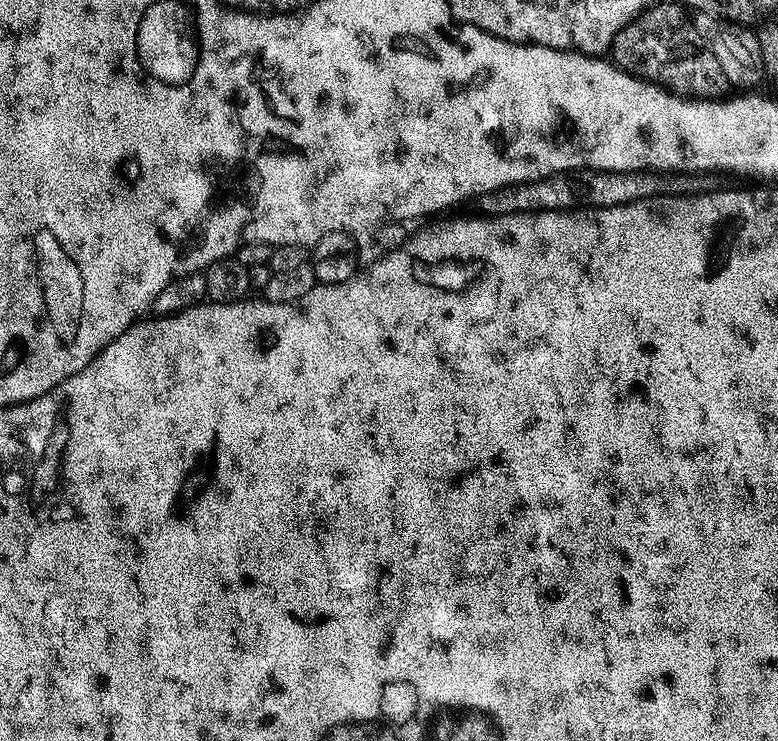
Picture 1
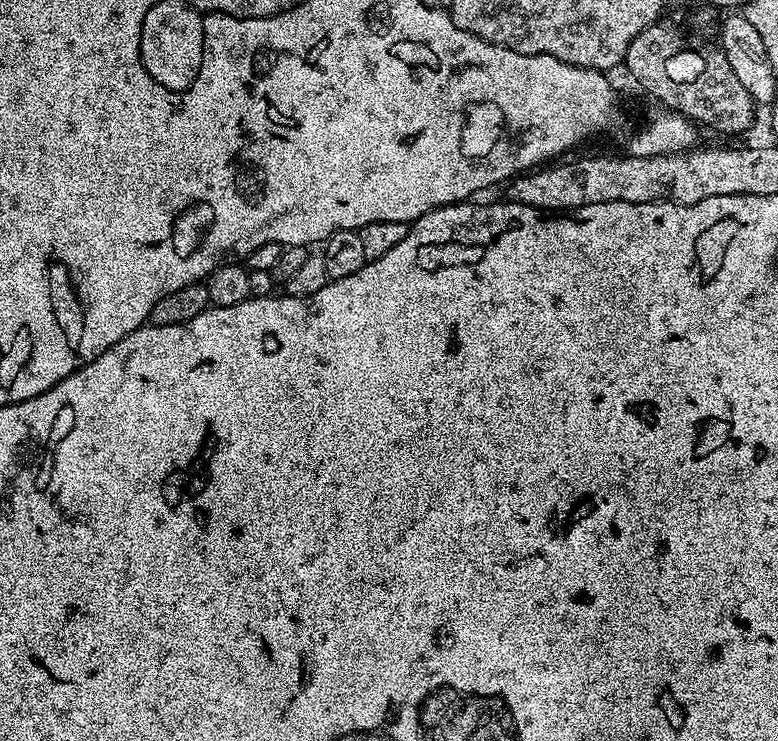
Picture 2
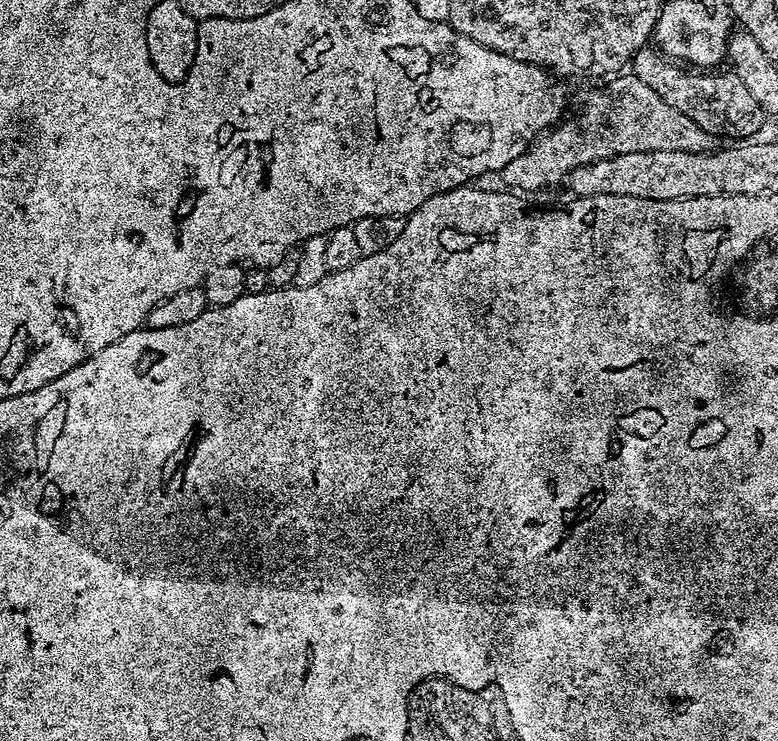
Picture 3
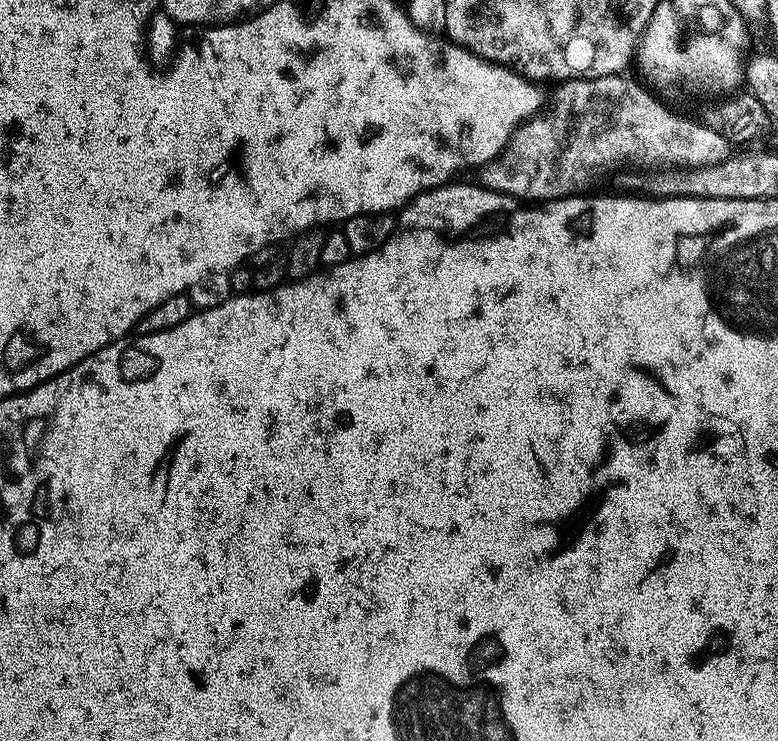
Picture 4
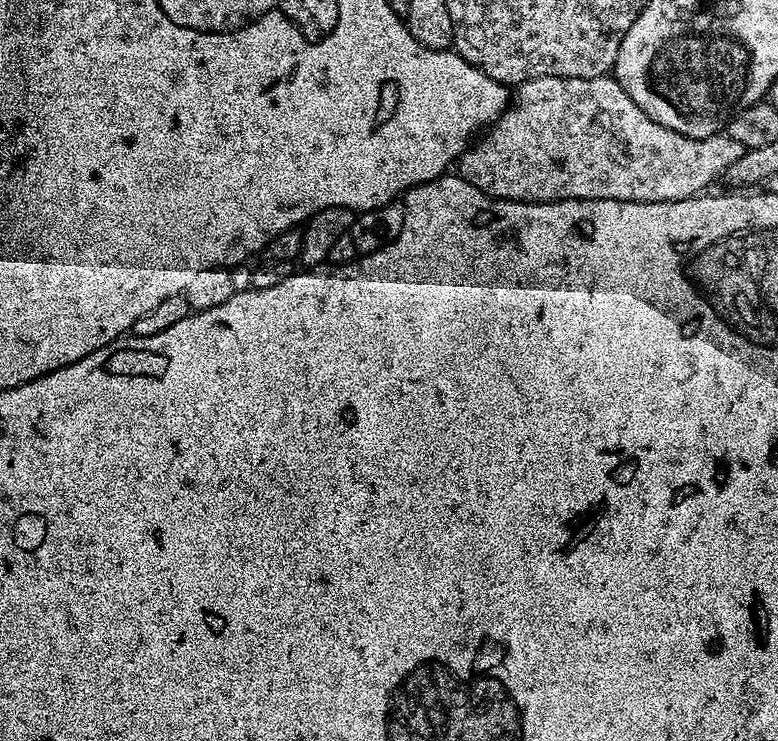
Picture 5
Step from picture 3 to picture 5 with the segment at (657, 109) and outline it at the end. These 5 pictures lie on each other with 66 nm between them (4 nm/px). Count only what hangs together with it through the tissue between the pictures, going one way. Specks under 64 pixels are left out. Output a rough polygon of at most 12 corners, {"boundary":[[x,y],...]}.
{"boundary":[[611,75],[534,78],[458,161],[499,200],[674,202],[746,151]]}

